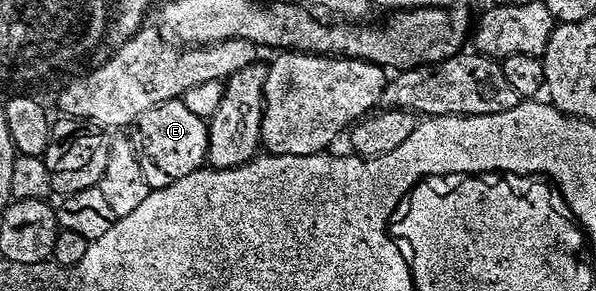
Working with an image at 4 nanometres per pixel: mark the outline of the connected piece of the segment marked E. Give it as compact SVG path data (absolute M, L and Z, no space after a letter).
M183 99L168 100L144 112L144 164L142 166L151 189L168 186L186 174L195 172L207 161L207 121L198 116L195 109Z

